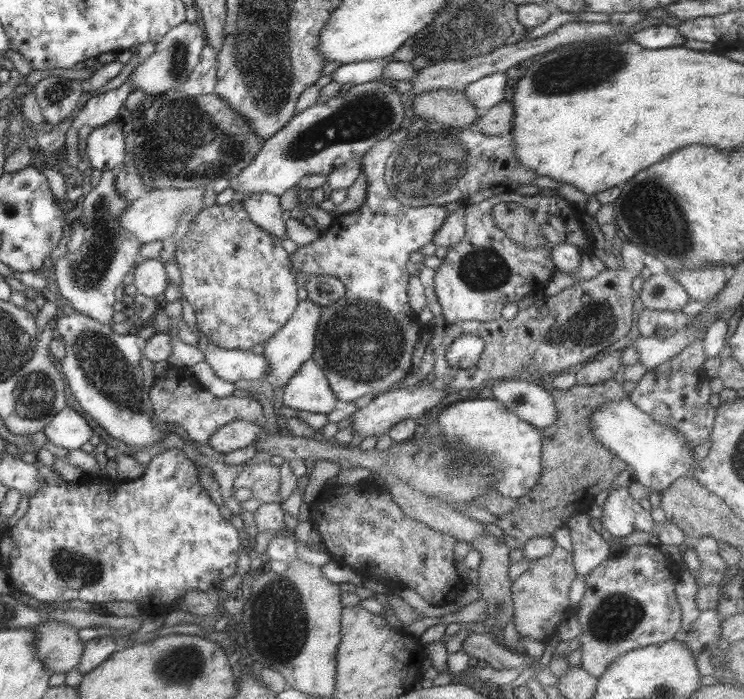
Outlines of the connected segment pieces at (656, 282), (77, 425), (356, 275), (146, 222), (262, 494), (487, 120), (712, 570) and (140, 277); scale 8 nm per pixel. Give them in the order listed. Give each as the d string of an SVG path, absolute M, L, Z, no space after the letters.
M667 274L649 276L642 282L638 297L645 309L669 311L675 314L689 300L684 288Z
M67 406L55 414L41 431L53 446L68 451L81 448L92 435L85 419Z
M405 125L397 129L395 132L386 136L383 140L380 140L377 144L370 146L363 153L363 156L360 158L360 173L365 176L366 192L365 192L365 202L362 206L357 208L357 211L351 213L351 215L342 215L333 216L332 222L316 240L313 240L311 244L305 246L297 247L291 258L289 257L289 263L291 267L297 272L302 272L305 274L306 278L309 278L313 275L315 276L331 276L337 278L341 284L343 284L345 292L343 296L336 300L332 305L328 307L322 307L322 313L319 315L319 322L315 332L315 348L313 349L311 358L317 363L317 366L323 371L326 381L328 382L329 388L332 390L332 393L335 395L336 400L343 405L346 402L358 401L361 397L371 398L379 393L384 393L387 390L390 390L392 384L398 383L402 378L410 374L411 368L411 355L413 352L413 347L417 343L417 339L420 339L421 327L420 321L418 320L417 313L408 305L407 298L407 287L408 275L405 263L410 259L410 256L413 252L419 250L419 248L425 246L429 242L432 242L435 232L441 227L441 224L445 221L445 218L448 216L443 206L438 205L429 205L425 207L412 208L401 205L387 189L387 185L384 183L384 164L385 159L391 154L391 151L396 147L399 141L407 134Z
M204 186L187 189L156 189L153 192L145 192L139 199L125 206L125 210L119 214L119 225L127 231L139 245L149 242L165 241L169 238L175 240L175 246L179 246L179 240L185 236L191 220L203 207Z
M269 463L243 465L242 472L233 480L233 487L248 488L251 497L265 503L281 503L279 496L281 468Z
M499 101L491 106L487 112L479 114L472 122L479 129L479 133L486 136L504 137L509 135L513 118L513 109L510 102Z
M701 534L701 537L696 540L694 551L700 567L695 577L701 585L721 584L726 564L719 557L717 548L718 542L713 537Z
M139 260L133 272L132 284L136 291L147 298L155 298L160 302L163 291L167 288L168 279L164 264L154 260Z

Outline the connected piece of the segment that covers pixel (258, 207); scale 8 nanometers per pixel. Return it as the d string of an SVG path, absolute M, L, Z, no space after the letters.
M262 193L253 194L241 202L247 217L260 230L269 235L287 239L286 226L283 217L286 215L279 205L279 198Z

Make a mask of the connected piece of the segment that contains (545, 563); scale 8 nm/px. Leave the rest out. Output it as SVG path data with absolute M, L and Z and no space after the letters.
M553 545L551 552L538 559L531 559L527 569L511 581L512 622L521 636L545 640L556 626L573 612L567 592L574 576L571 553L560 545Z

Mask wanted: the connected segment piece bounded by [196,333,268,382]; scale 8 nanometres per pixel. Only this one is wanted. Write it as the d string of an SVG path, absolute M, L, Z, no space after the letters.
M203 334L196 335L197 346L213 374L225 382L264 379L268 371L263 355L251 350L227 350L211 344Z

